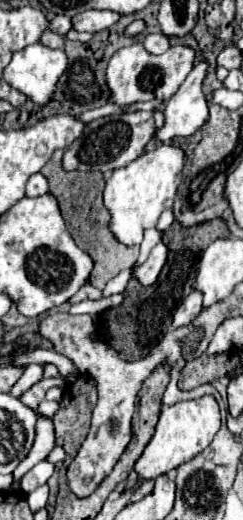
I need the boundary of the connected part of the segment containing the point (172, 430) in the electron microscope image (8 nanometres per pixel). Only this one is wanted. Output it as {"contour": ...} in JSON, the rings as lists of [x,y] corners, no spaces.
{"contour":[[[202,396],[198,400],[184,400],[172,405],[161,406],[160,420],[156,424],[156,432],[152,440],[148,442],[144,454],[136,462],[134,470],[140,478],[158,478],[180,464],[192,460],[196,454],[200,454],[216,436],[220,430],[220,406],[214,396]]]}

